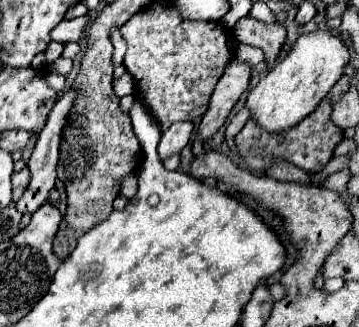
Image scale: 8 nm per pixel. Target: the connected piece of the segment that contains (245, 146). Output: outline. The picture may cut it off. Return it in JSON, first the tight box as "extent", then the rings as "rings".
{"extent":[235,99,343,173],"rings":[[[325,99],[297,127],[293,127],[293,129],[289,129],[285,133],[279,133],[279,135],[265,133],[253,121],[247,121],[247,125],[235,137],[235,145],[237,145],[239,155],[243,157],[245,165],[249,167],[249,171],[265,173],[269,169],[269,165],[271,165],[271,159],[285,159],[285,161],[297,165],[299,169],[303,169],[307,173],[317,173],[317,171],[321,171],[331,161],[333,149],[343,139],[343,131],[337,125],[331,123],[329,115],[331,115],[331,105]]]}

